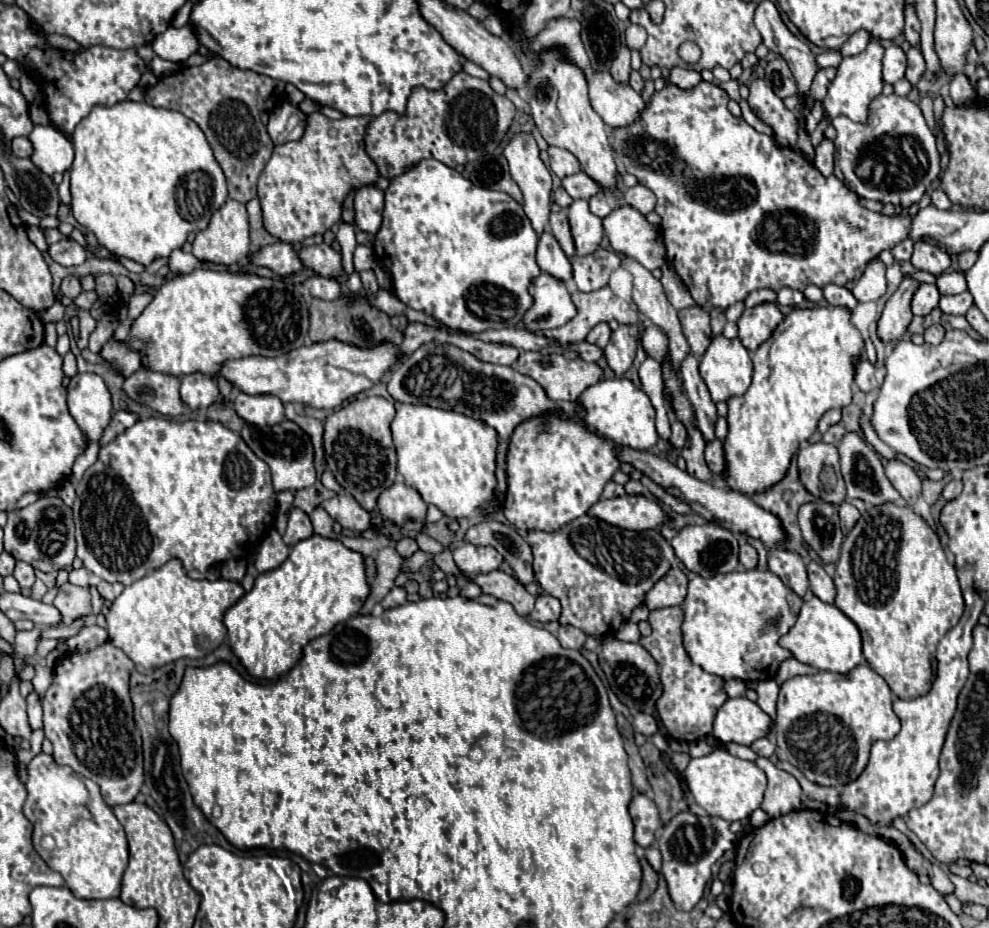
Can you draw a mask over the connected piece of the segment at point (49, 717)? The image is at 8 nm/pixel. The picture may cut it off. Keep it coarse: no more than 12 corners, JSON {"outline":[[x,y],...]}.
{"outline":[[67,652],[43,698],[53,760],[109,806],[143,786],[135,664]]}

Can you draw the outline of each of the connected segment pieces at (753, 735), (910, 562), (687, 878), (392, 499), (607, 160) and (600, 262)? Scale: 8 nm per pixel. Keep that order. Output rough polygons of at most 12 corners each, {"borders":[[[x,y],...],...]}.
{"borders":[[[745,696],[717,712],[713,736],[751,746],[773,720]],[[907,506],[845,536],[835,606],[901,700],[929,692],[963,614],[955,568]],[[681,812],[659,838],[677,910],[701,900],[737,836],[729,822]],[[401,480],[379,496],[381,516],[425,522],[427,502]],[[559,50],[529,74],[529,106],[549,146],[601,188],[617,186],[607,126],[583,72]],[[613,250],[575,256],[573,280],[581,292],[609,282],[621,266]]]}

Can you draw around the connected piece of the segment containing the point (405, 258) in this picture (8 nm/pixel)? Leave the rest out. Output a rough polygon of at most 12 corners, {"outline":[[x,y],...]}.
{"outline":[[419,160],[377,262],[443,326],[511,328],[537,234],[509,194]]}

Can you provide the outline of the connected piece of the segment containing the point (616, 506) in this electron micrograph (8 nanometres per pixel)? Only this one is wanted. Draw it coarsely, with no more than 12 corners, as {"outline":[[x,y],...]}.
{"outline":[[647,496],[601,498],[595,518],[625,530],[657,530],[669,514]]}

